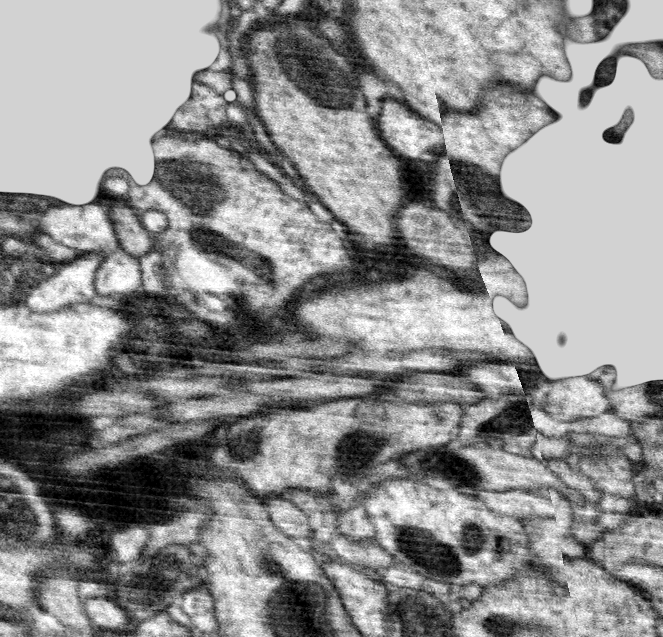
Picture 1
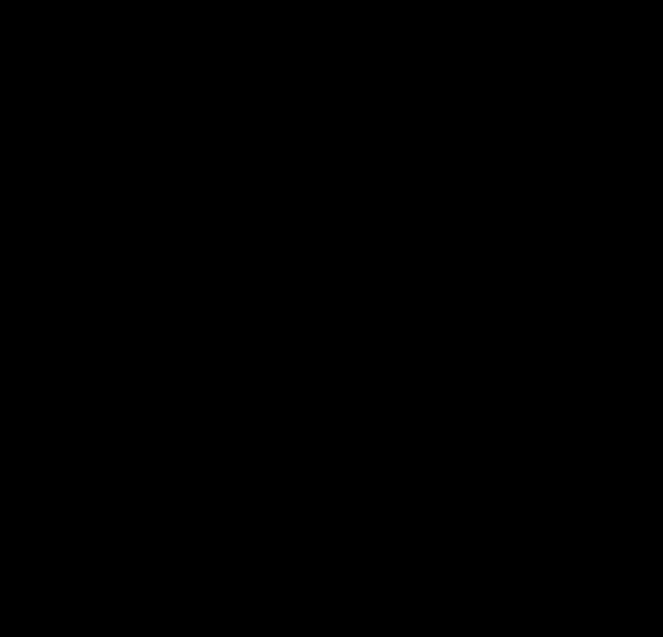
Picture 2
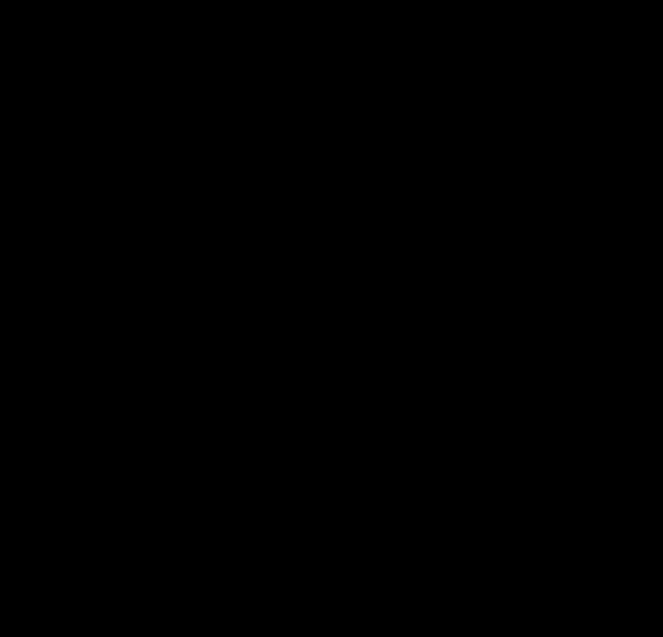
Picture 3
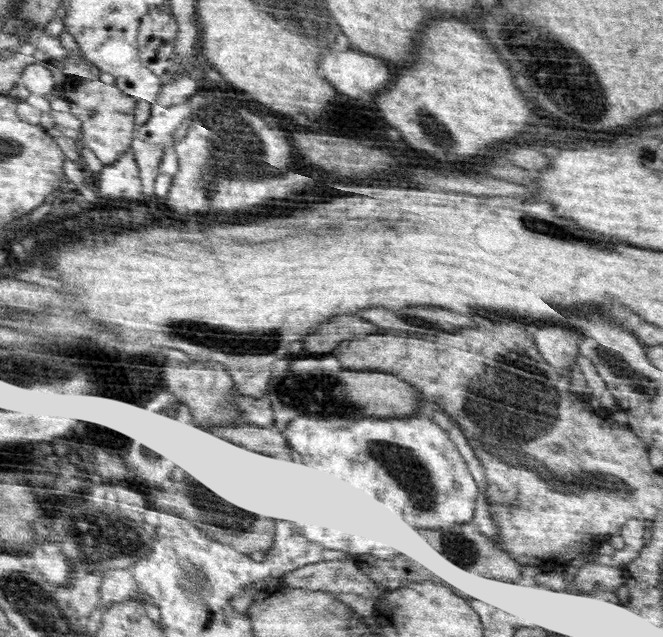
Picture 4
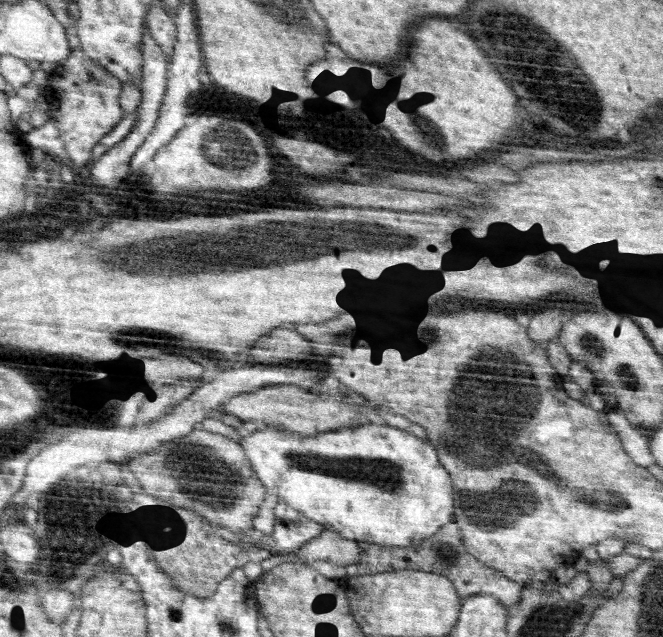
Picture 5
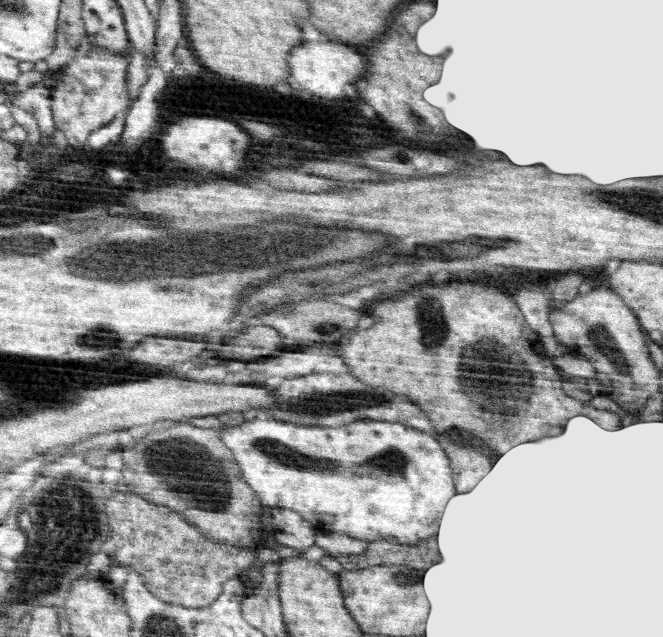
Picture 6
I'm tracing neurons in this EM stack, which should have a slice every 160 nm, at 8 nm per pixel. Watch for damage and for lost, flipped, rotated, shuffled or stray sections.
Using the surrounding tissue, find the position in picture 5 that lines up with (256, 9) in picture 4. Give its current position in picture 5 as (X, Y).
(263, 32)

